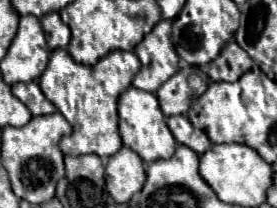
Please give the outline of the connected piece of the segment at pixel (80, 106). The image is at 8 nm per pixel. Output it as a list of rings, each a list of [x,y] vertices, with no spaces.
[[[57,48],[49,56],[49,64],[39,78],[39,86],[51,100],[65,120],[73,126],[73,134],[63,138],[59,148],[63,154],[97,154],[101,158],[113,156],[121,146],[121,136],[117,128],[117,98],[133,82],[133,76],[139,72],[141,62],[135,52],[115,50],[109,56],[101,58],[95,66],[77,64],[67,50]]]

